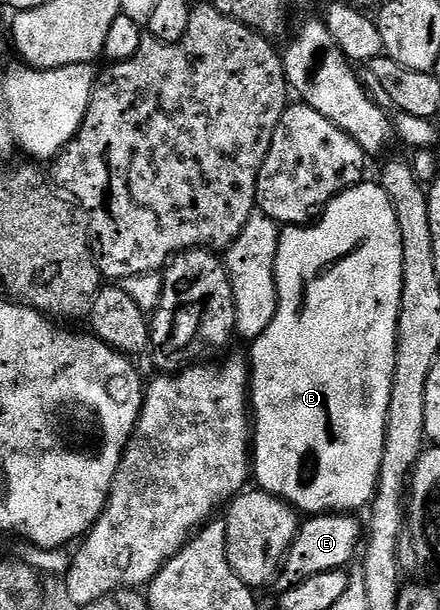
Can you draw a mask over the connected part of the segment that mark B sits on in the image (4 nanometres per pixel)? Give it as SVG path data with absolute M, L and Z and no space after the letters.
M363 181L357 187L349 187L327 203L313 225L290 225L285 228L280 237L280 245L276 253L276 289L278 290L278 308L272 325L264 333L260 333L258 339L249 344L248 354L248 390L250 392L250 409L252 412L252 479L261 490L282 499L290 504L295 511L305 513L307 516L324 515L327 513L354 513L357 507L365 508L374 498L374 490L378 488L378 474L380 473L380 461L384 457L384 437L386 436L386 422L388 421L388 401L392 393L392 377L396 365L396 341L398 340L398 318L400 317L400 293L402 292L402 246L400 245L400 225L396 225L396 213L392 209L392 201L388 201L388 193L377 183Z

